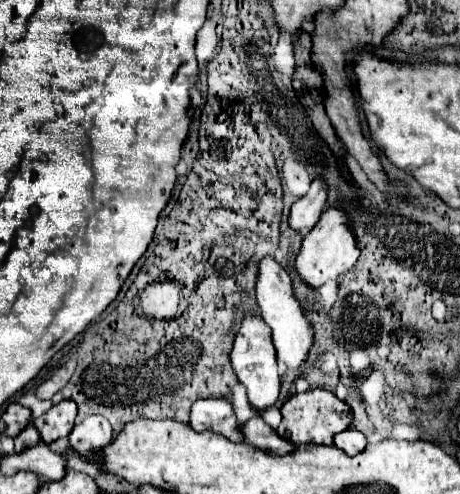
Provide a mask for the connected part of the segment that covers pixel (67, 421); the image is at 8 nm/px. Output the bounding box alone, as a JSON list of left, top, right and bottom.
[34,399,76,443]

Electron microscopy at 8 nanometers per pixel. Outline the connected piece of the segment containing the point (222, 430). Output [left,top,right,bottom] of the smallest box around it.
[190,399,242,443]

